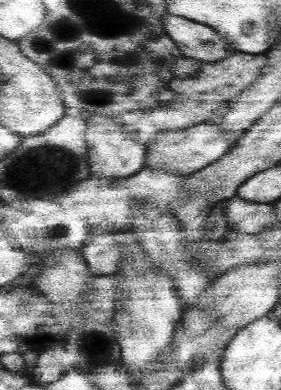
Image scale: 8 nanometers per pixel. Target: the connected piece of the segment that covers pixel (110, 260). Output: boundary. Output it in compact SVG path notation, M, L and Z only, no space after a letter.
M102 233L90 241L85 241L82 254L92 276L111 275L116 270L120 260L116 240L118 238L115 234Z

